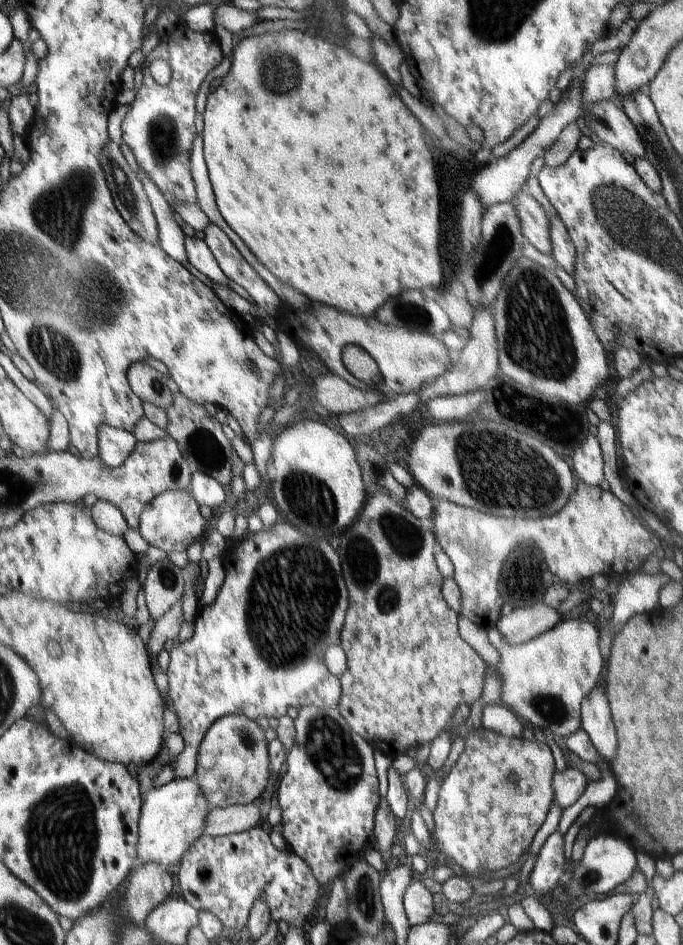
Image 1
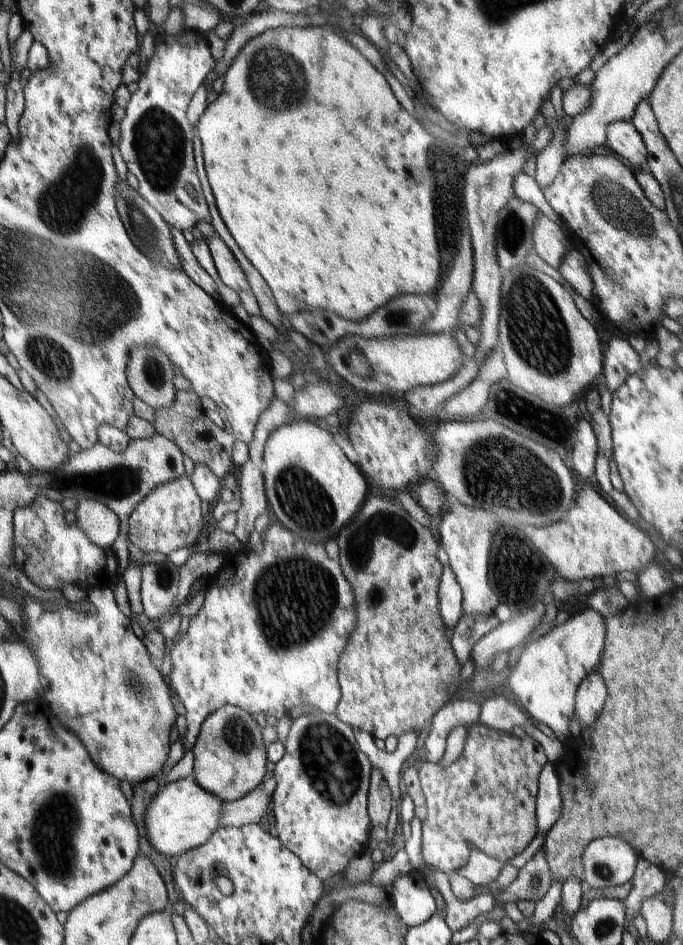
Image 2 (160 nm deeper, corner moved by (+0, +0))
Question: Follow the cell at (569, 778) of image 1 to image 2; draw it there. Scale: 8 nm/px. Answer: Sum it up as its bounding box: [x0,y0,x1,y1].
[536,762,562,835]

